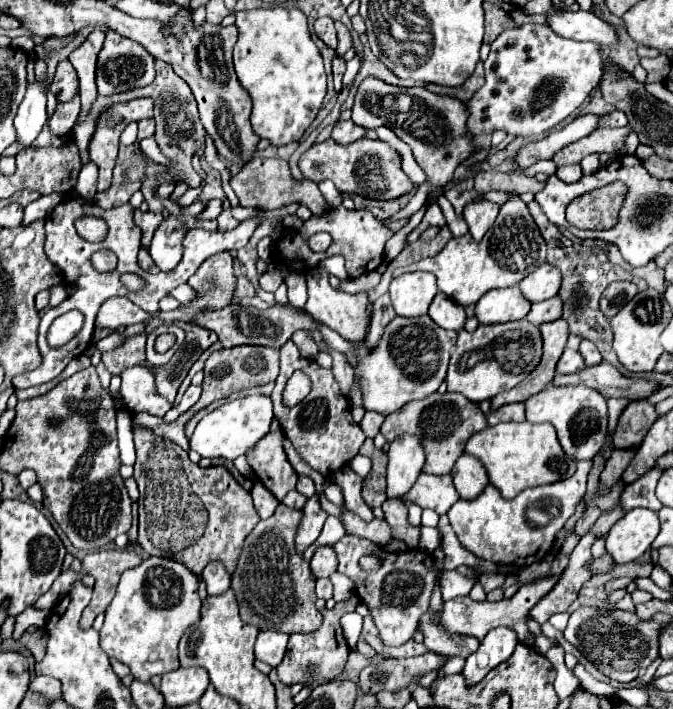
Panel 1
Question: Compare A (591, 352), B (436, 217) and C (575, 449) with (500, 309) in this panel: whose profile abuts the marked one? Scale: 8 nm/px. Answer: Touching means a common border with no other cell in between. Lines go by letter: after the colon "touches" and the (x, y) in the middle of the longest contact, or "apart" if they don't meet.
A: apart
B: apart
C: apart

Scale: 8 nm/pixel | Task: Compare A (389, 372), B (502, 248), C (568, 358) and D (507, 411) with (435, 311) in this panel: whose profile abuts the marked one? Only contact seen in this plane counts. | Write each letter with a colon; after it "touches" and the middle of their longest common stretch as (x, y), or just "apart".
A: touches (439, 325)
B: touches (451, 298)
C: apart
D: apart

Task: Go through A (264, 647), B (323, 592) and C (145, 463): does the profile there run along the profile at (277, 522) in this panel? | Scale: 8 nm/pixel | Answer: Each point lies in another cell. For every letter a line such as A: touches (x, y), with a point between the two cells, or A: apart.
A: touches (276, 630)
B: touches (314, 589)
C: touches (243, 544)

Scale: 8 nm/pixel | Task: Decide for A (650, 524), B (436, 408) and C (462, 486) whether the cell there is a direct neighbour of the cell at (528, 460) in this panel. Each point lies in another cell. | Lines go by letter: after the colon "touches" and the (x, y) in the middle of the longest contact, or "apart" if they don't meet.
A: apart
B: touches (472, 435)
C: touches (481, 463)

